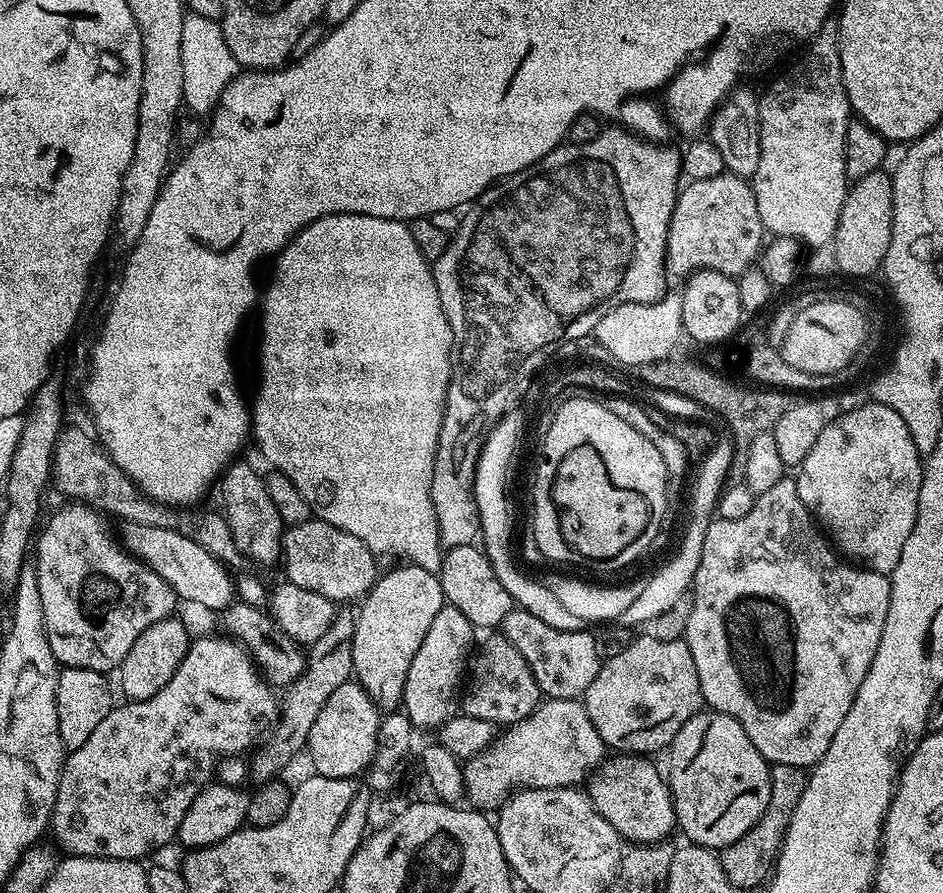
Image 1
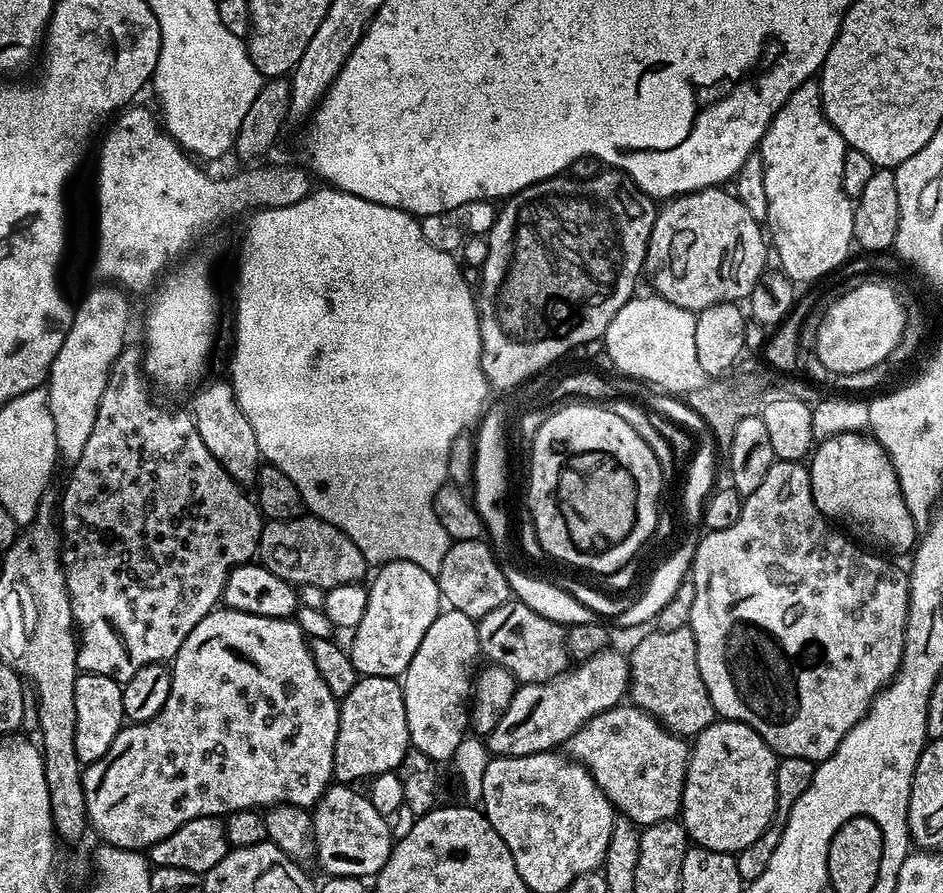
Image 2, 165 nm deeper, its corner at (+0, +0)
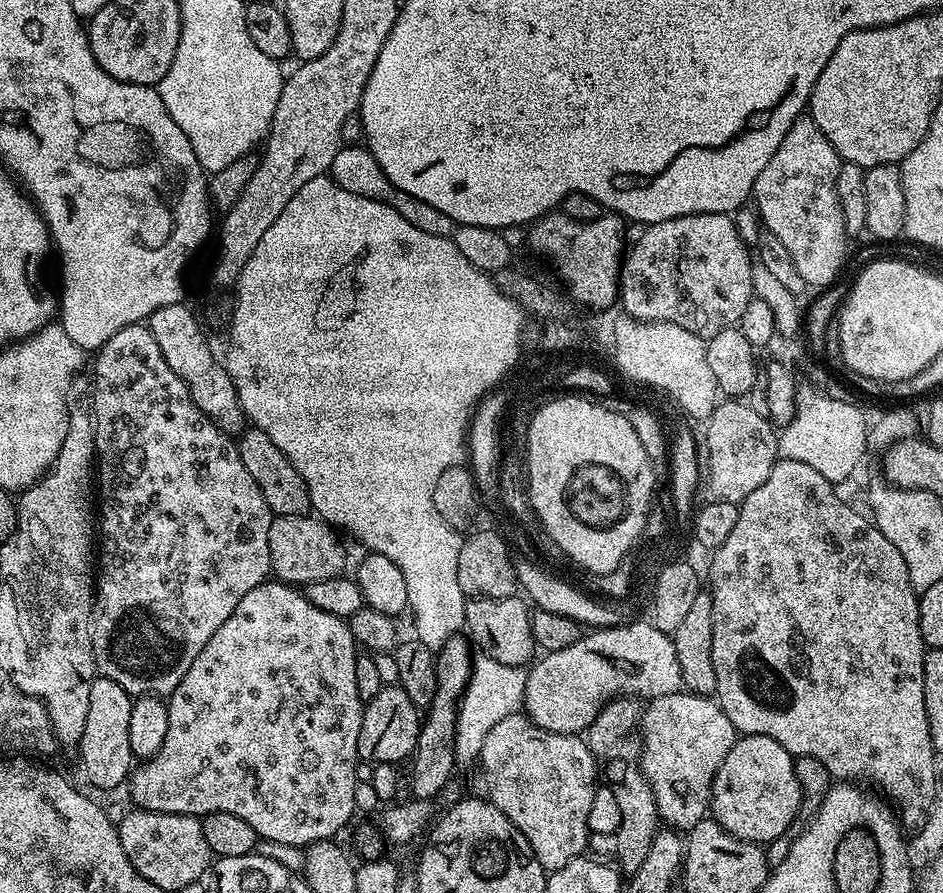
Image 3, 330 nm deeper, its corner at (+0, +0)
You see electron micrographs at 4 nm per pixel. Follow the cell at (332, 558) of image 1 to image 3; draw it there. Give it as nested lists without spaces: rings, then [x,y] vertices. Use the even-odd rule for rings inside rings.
[[[312,514],[277,516],[270,526],[271,575],[277,581],[293,586],[313,584],[326,578],[337,578],[344,568],[344,548],[329,525]]]

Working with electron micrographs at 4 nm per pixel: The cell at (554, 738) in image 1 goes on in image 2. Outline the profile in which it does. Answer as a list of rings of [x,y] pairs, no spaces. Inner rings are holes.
[[[617,706],[590,718],[568,739],[566,752],[594,778],[613,809],[637,826],[675,820],[688,769],[690,744],[665,728],[649,712],[635,706]]]

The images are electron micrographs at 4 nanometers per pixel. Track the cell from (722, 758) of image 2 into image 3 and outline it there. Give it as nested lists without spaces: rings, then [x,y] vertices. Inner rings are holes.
[[[741,735],[718,766],[710,812],[731,836],[767,846],[798,820],[803,797],[793,756],[774,738]]]

